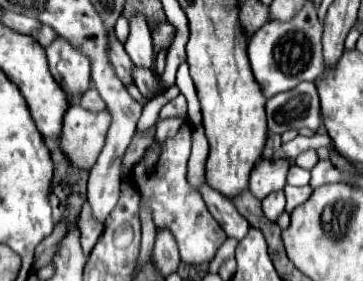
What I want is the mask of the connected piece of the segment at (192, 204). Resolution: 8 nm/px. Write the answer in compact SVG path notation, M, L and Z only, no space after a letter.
M183 124L179 134L163 144L153 144L133 168L133 180L141 192L141 200L151 208L153 222L159 228L169 228L179 244L183 262L211 262L219 246L225 242L223 228L209 214L201 194L187 182L187 160L191 152L191 126Z

